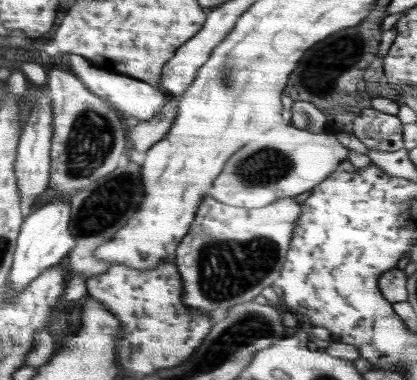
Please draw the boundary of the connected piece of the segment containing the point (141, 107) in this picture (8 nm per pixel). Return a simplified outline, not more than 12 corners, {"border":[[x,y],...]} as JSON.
{"border":[[71,55],[75,76],[121,116],[140,121],[172,100],[160,88]]}

